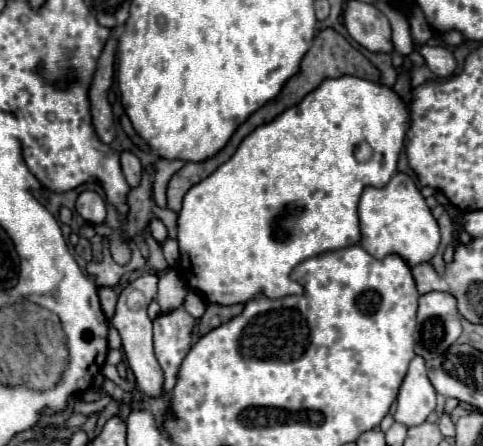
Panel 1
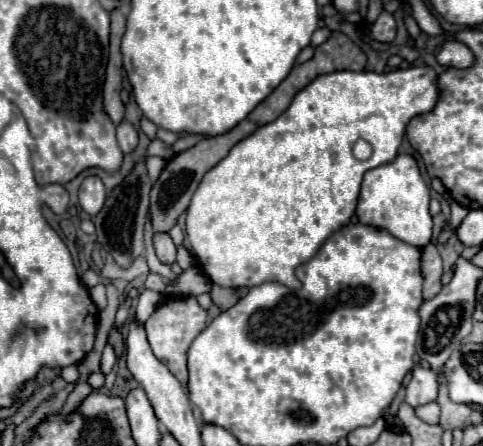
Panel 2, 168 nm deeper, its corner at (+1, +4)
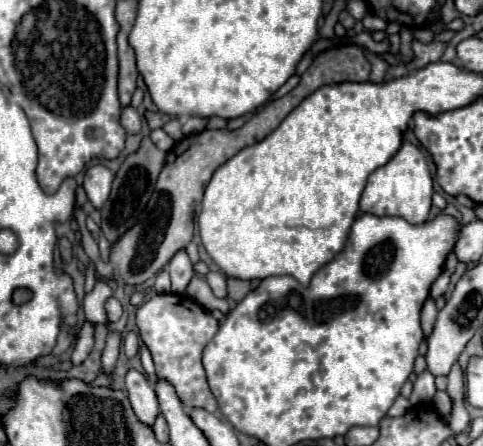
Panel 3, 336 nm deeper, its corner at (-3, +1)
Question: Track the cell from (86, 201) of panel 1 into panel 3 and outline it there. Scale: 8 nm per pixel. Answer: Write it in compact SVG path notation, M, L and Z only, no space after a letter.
M94 165L84 175L84 191L90 199L90 203L100 209L104 201L108 199L110 187L112 187L112 173L104 165Z

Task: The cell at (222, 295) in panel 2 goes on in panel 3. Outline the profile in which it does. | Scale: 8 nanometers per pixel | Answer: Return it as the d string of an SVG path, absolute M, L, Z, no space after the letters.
M228 279L228 299L232 301L242 301L250 291L252 291L252 281L242 281L242 279Z

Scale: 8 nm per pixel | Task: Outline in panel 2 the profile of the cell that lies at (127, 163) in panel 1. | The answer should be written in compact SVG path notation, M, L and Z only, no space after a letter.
M122 120L116 126L116 138L118 138L118 146L124 152L132 152L136 148L136 144L138 144L138 130L134 128L134 124Z

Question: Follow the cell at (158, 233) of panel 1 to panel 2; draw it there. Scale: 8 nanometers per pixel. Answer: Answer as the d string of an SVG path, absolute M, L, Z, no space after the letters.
M156 234L154 248L156 248L156 256L162 264L170 266L176 262L176 244L172 242L172 238L168 234Z

